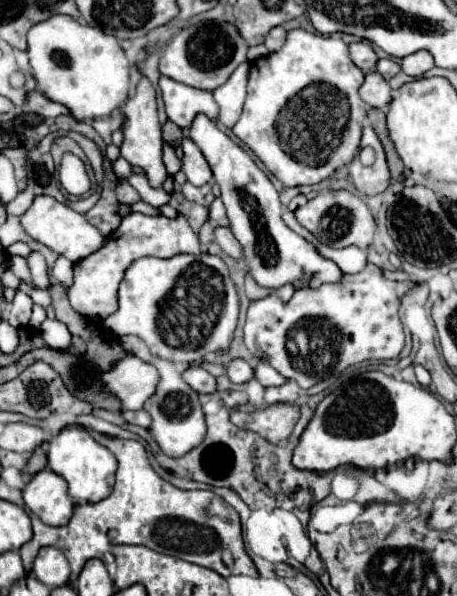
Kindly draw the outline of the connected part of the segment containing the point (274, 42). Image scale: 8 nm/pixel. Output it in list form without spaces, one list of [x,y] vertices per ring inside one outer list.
[[[281,27],[272,29],[265,38],[264,44],[268,48],[268,51],[278,51],[285,42],[285,30]]]

